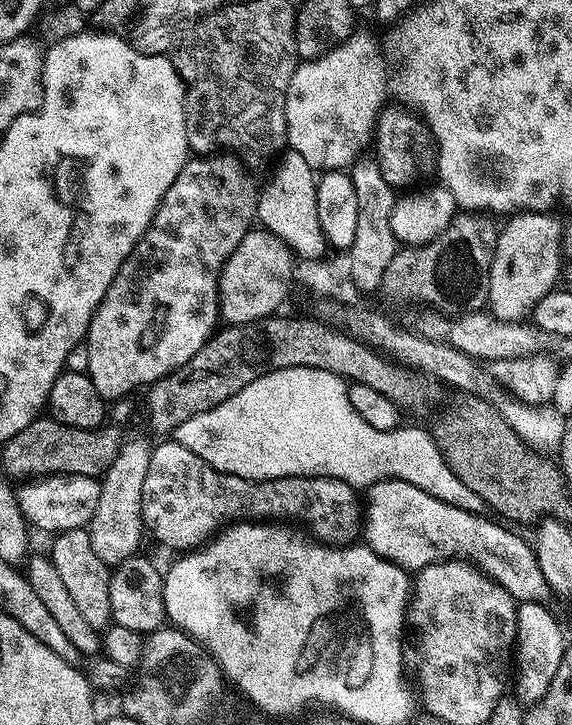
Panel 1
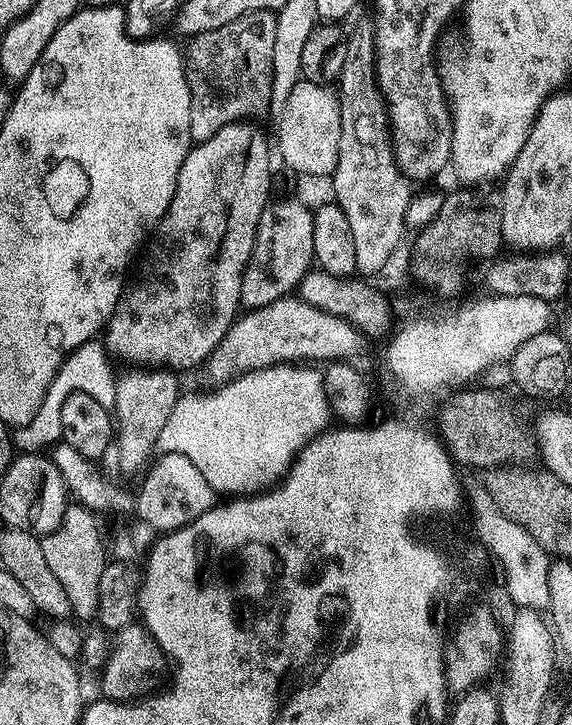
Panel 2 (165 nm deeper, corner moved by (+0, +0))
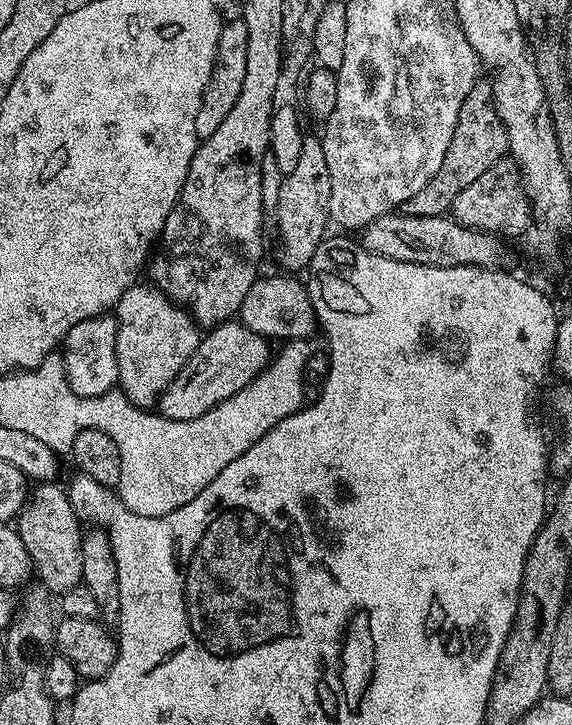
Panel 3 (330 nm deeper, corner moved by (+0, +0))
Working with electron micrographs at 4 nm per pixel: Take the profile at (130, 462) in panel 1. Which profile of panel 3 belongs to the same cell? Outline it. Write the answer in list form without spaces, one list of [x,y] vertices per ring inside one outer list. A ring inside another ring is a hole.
[[[148,282],[131,284],[116,304],[114,316],[118,321],[116,353],[119,391],[136,407],[151,409],[200,345],[201,329],[192,319],[189,309],[175,304]]]

